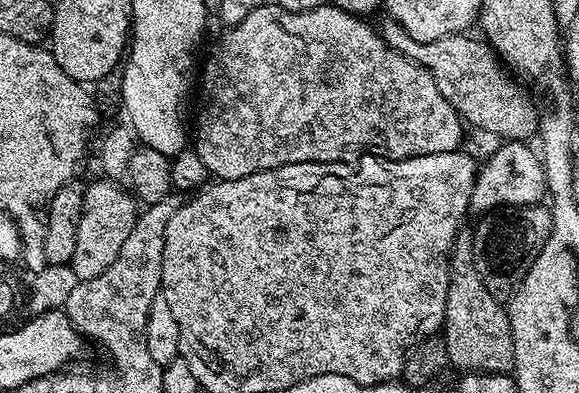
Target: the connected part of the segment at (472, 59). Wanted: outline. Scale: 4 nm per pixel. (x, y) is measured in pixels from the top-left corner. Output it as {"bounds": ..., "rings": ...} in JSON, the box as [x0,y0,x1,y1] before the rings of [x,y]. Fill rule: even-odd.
{"bounds":[381,20,541,140],"rings":[[[387,20],[381,27],[381,35],[398,54],[404,54],[406,58],[426,68],[429,76],[433,76],[433,84],[437,84],[437,92],[441,92],[441,96],[453,104],[468,127],[476,126],[487,134],[496,134],[499,140],[531,140],[536,137],[541,110],[510,78],[512,75],[486,41],[478,37],[471,38],[472,35],[466,33],[441,36],[441,40],[418,42],[410,38],[401,24],[394,20]]]}

